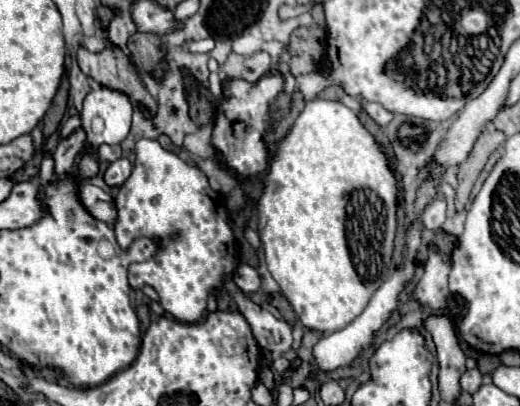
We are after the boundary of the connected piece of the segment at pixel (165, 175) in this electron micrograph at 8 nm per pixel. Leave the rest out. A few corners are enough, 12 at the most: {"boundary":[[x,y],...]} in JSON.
{"boundary":[[139,139],[115,205],[117,243],[163,239],[129,265],[181,323],[239,265],[205,173]]}

